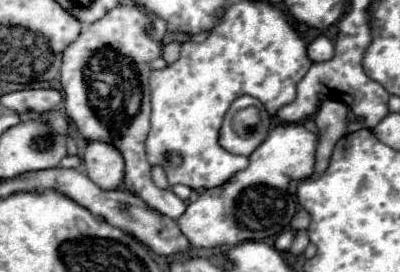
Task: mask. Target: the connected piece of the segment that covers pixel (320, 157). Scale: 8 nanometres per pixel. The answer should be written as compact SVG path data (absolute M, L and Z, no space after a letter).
M327 99L319 105L317 113L315 113L315 125L319 129L319 143L317 143L317 151L315 151L315 171L313 175L321 175L325 171L325 165L329 165L329 157L333 153L333 145L347 135L347 127L349 127L349 109L345 103L341 101L333 101Z

